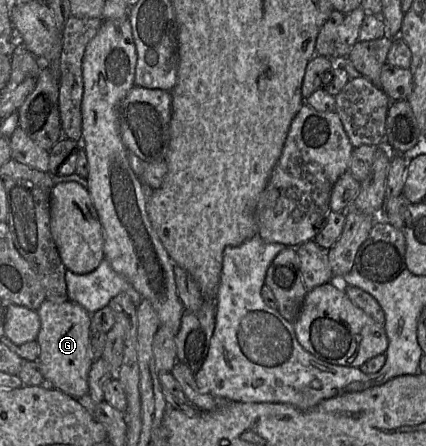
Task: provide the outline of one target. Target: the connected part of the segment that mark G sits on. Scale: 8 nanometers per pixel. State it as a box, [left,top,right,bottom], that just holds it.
[36,299,94,404]

